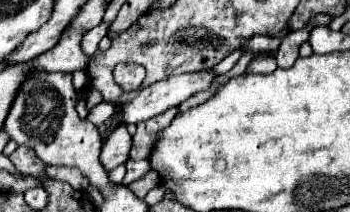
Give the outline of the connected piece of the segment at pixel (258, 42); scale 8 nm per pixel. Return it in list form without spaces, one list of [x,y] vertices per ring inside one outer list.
[[[254,35],[251,39],[247,40],[244,44],[241,45],[240,49],[247,53],[249,51],[276,51],[280,45],[281,39],[279,38],[270,38],[265,35]]]

